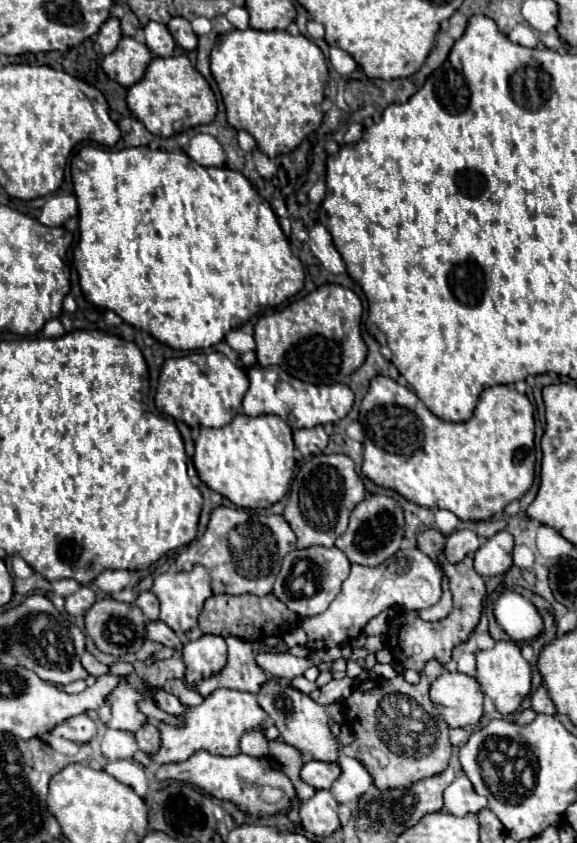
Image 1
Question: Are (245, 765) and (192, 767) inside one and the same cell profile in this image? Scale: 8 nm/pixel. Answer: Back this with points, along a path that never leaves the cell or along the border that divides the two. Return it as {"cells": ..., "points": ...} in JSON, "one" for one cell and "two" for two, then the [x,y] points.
{"cells":"one","points":[[202,777]]}

